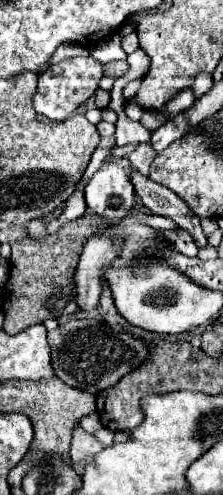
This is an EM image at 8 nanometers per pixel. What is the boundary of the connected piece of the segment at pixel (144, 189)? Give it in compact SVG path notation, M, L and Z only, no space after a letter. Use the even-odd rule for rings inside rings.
M132 170L130 180L132 180L140 200L144 202L146 208L152 210L152 214L172 218L180 228L188 230L194 236L198 248L206 246L206 236L202 234L202 228L198 224L194 224L196 214L190 210L190 206L184 200L180 200L178 194L164 188L162 184L152 182L148 176L142 176L138 170Z

